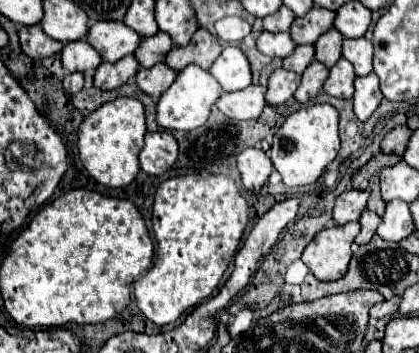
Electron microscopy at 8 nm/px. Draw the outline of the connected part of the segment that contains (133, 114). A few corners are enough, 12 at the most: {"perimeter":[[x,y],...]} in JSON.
{"perimeter":[[117,98],[79,126],[79,156],[105,186],[139,174],[145,106]]}

